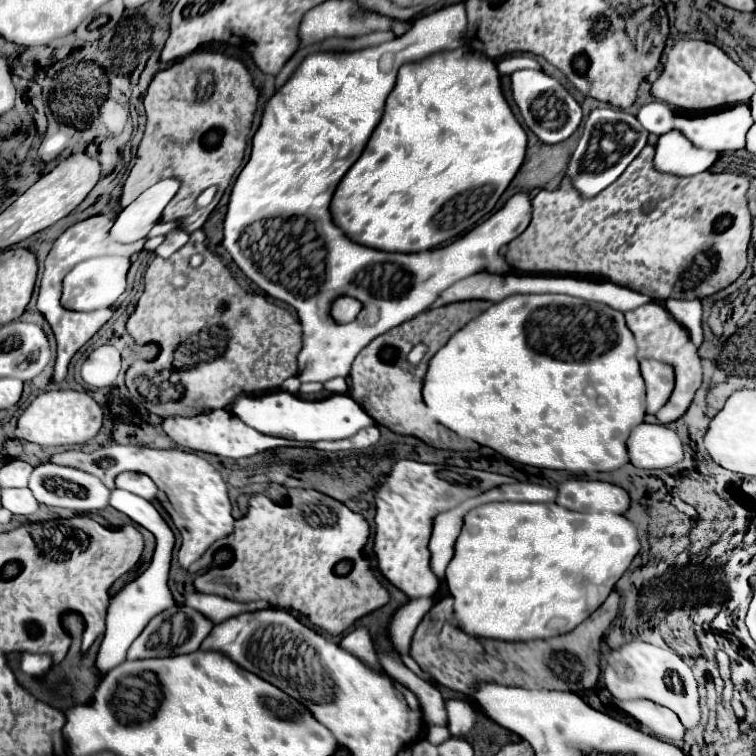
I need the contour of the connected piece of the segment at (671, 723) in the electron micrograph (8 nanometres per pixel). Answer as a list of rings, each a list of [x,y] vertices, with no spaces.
[[[615,700],[615,704],[627,714],[631,714],[635,720],[639,720],[643,726],[647,726],[651,734],[657,736],[659,740],[665,740],[683,748],[685,726],[681,724],[679,716],[669,708],[663,708],[649,700],[629,700],[629,702]]]

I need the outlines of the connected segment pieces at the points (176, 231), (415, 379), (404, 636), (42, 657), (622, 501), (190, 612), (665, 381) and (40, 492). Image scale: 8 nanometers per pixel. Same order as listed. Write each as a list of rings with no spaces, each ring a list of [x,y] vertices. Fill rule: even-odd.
[[[157,222],[149,232],[149,236],[151,234],[167,234],[167,242],[155,250],[157,256],[161,258],[169,258],[175,250],[179,250],[189,240],[189,234],[179,226],[179,222]]]
[[[469,300],[469,302],[453,302],[435,310],[425,310],[421,314],[417,314],[415,318],[403,322],[397,328],[387,330],[385,334],[373,338],[373,342],[369,342],[365,346],[365,350],[359,352],[359,356],[353,362],[351,368],[351,382],[353,382],[353,392],[351,398],[379,424],[391,428],[397,434],[407,434],[407,436],[415,436],[421,438],[425,444],[433,446],[433,448],[451,448],[451,450],[479,450],[481,446],[473,440],[463,440],[457,438],[455,432],[447,430],[445,426],[431,422],[427,418],[427,408],[421,396],[421,388],[423,388],[423,378],[429,366],[429,360],[435,356],[435,352],[439,348],[443,348],[447,344],[447,340],[461,330],[467,322],[471,322],[475,316],[479,316],[481,312],[485,312],[491,304],[483,302],[483,300]],[[415,344],[427,344],[427,354],[425,358],[417,364],[411,366],[407,362],[407,354],[411,352],[411,348]]]
[[[409,598],[395,610],[387,626],[387,636],[399,654],[409,654],[413,632],[423,616],[433,608],[433,604],[433,598]]]
[[[21,654],[19,668],[29,676],[45,676],[51,668],[51,658],[47,654]]]
[[[567,480],[559,486],[557,504],[577,512],[623,514],[631,506],[627,490],[599,480]]]
[[[177,606],[173,612],[165,610],[165,612],[157,614],[145,626],[145,630],[137,636],[137,640],[131,644],[131,648],[127,652],[127,658],[129,660],[145,660],[145,658],[163,658],[163,656],[195,652],[211,628],[213,628],[213,622],[189,606]]]
[[[641,360],[641,374],[647,384],[647,414],[657,414],[675,388],[673,366],[655,360]]]
[[[53,462],[39,464],[33,470],[33,474],[29,478],[29,488],[41,504],[69,508],[75,512],[103,510],[109,504],[109,494],[111,494],[111,490],[97,476],[83,472],[79,468],[73,468],[73,466],[61,466],[61,464],[53,464]]]

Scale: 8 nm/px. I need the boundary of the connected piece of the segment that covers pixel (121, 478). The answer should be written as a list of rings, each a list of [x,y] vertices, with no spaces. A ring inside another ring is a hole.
[[[121,472],[115,478],[115,486],[121,490],[127,490],[127,492],[133,492],[141,498],[147,498],[149,502],[153,502],[155,494],[157,494],[155,482],[149,476],[139,474],[139,472]]]

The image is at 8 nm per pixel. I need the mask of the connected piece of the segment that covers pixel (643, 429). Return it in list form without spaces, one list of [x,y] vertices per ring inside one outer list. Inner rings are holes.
[[[641,424],[629,436],[631,464],[637,468],[669,468],[683,460],[683,440],[665,424]]]

